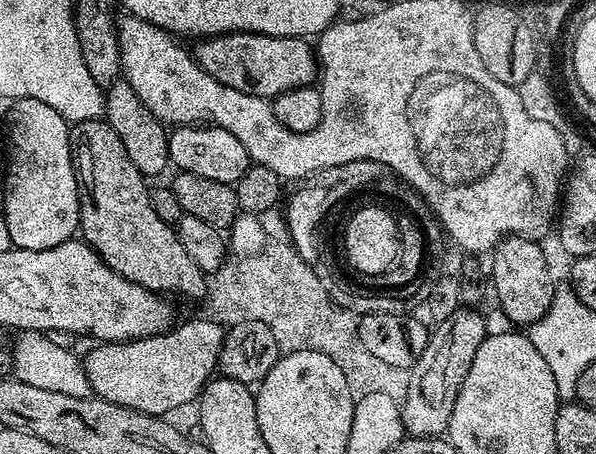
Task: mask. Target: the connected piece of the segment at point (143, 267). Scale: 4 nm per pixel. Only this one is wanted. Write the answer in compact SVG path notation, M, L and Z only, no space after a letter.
M102 118L77 121L70 130L70 151L74 154L74 173L78 175L78 226L81 239L96 250L99 258L109 268L116 270L116 274L128 278L128 282L136 282L136 286L144 286L150 292L175 292L186 300L201 301L208 289L207 273L202 272L192 258L188 258L184 246L180 246L177 231L161 218L156 218L147 177L133 165L124 150L124 142L113 127Z

